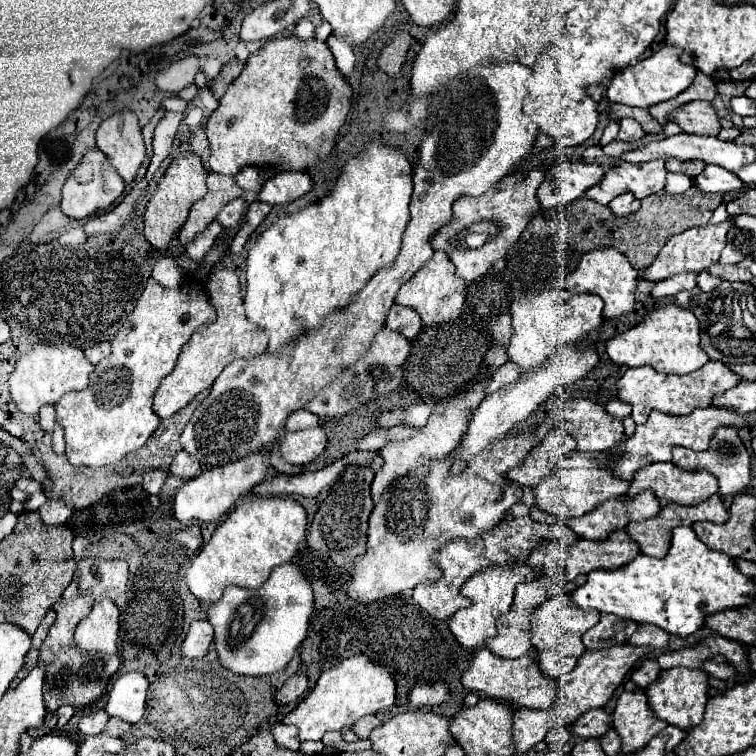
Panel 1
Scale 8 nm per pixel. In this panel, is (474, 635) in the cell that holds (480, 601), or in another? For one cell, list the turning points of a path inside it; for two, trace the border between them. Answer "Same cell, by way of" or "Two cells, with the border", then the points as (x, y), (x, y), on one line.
Same cell, by way of (478, 618)

